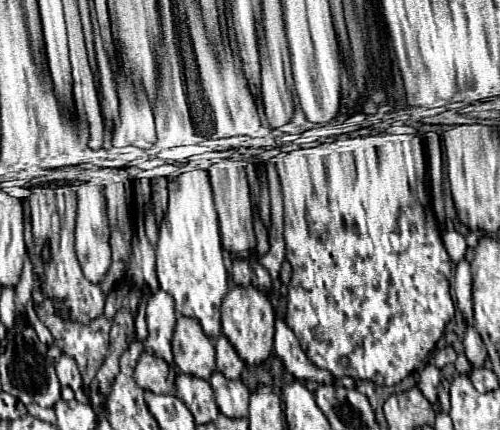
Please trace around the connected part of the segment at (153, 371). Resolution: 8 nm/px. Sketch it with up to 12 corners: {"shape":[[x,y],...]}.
{"shape":[[142,353],[134,367],[138,387],[172,393],[168,365]]}

